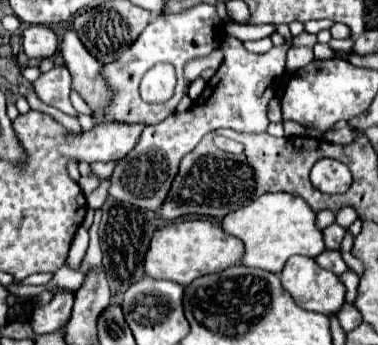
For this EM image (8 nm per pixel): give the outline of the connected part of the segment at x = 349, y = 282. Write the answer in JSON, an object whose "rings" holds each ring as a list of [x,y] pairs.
{"rings":[[[346,271],[340,275],[339,278],[347,289],[345,301],[347,303],[353,303],[358,294],[360,277],[356,273],[353,273],[353,271]]]}

